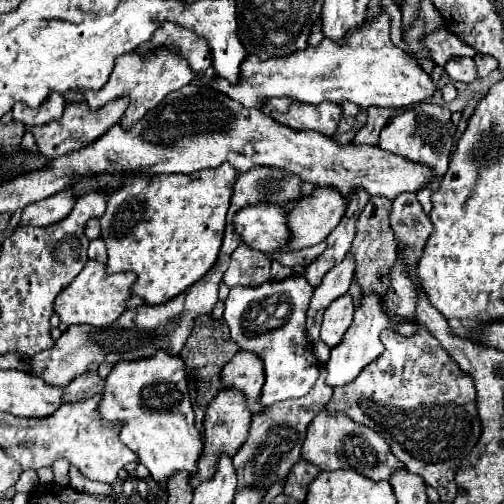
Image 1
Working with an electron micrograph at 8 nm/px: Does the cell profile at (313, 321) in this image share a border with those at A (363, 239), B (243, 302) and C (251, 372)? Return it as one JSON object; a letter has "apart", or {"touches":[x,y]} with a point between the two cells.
{"A":{"touches":[354,263]},"B":{"touches":[306,315]},"C":"apart"}

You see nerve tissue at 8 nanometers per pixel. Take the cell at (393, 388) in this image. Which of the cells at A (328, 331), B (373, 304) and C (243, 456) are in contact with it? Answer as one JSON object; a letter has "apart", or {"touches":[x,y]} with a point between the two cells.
{"A":"apart","B":{"touches":[371,361]},"C":{"touches":[330,398]}}

